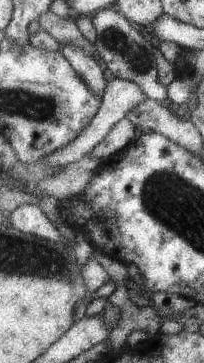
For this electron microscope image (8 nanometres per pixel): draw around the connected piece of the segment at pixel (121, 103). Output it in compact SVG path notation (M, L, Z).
M109 76L109 84L105 88L105 94L102 96L102 106L99 109L97 116L91 120L91 124L73 140L69 142L67 146L51 152L49 156L45 156L40 162L47 164L47 166L53 166L53 168L65 168L69 164L73 164L78 160L81 160L84 156L90 154L90 152L105 140L105 137L113 130L113 127L123 120L128 112L131 112L134 108L137 108L143 100L147 100L147 94L141 90L141 86L137 82L131 82L129 80L120 79L119 77Z

